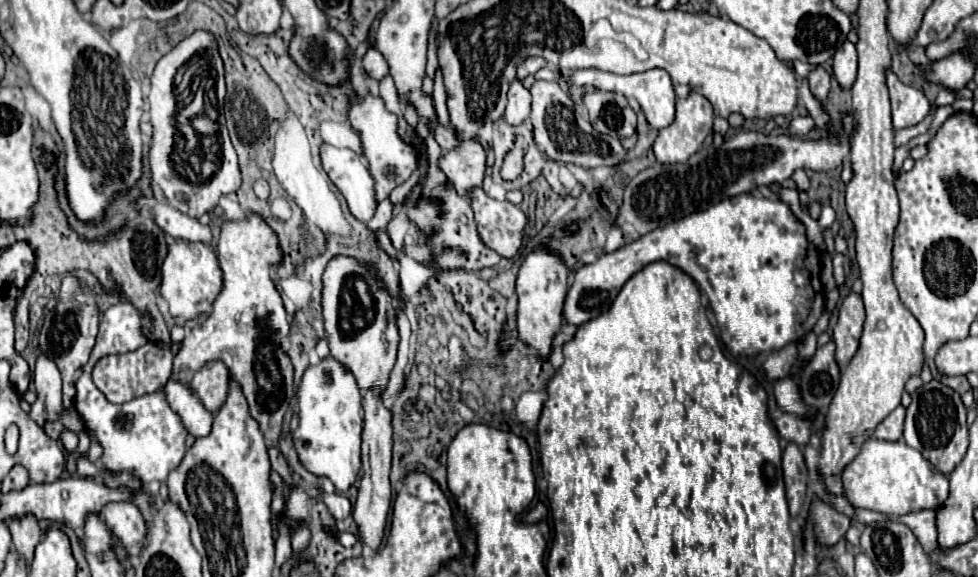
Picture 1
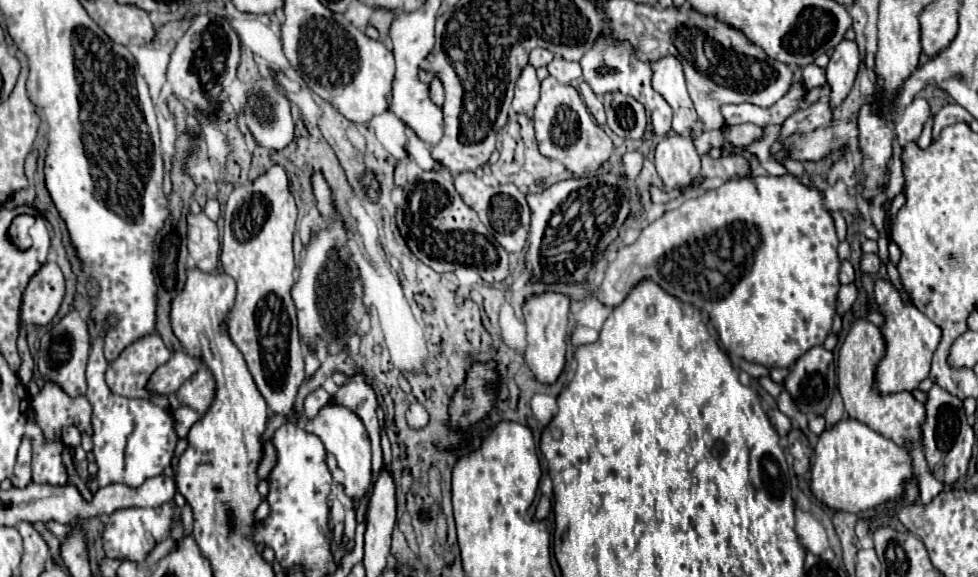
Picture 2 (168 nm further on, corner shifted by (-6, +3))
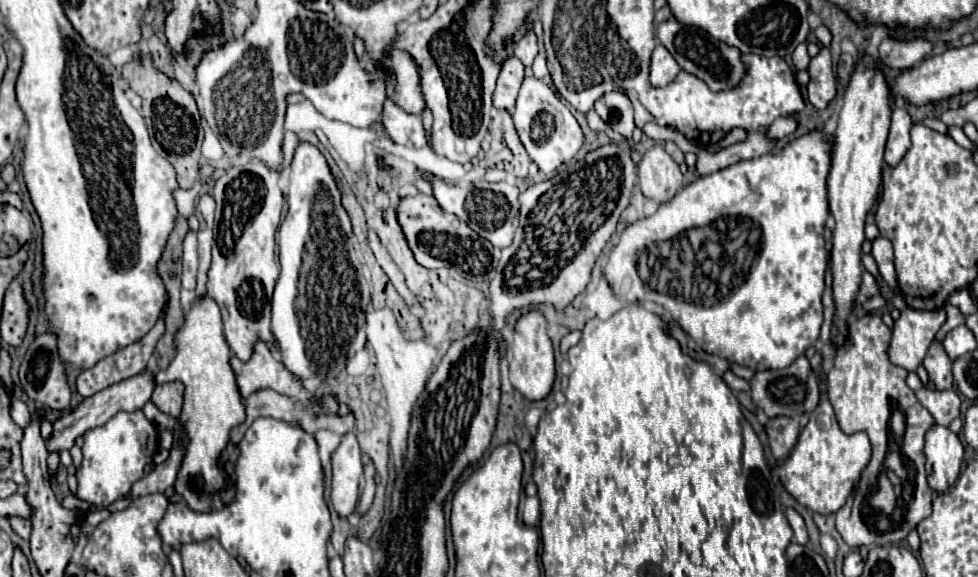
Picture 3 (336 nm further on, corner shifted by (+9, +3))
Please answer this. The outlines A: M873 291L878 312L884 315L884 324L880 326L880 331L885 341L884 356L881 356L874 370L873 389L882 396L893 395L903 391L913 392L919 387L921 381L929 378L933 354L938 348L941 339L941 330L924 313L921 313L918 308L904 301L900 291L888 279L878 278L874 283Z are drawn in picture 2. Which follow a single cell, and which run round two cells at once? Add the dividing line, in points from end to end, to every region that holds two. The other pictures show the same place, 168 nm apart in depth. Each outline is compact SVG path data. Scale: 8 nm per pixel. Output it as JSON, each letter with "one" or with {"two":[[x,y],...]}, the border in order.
{"A":"one"}

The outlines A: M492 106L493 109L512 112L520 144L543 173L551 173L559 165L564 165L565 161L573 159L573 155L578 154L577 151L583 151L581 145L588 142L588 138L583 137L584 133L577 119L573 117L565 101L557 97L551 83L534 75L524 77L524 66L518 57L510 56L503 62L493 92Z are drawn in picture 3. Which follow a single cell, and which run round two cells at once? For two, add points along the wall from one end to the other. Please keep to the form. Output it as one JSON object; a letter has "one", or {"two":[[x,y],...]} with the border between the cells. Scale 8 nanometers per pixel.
{"A":{"two":[[524,77],[520,84],[512,112]]}}

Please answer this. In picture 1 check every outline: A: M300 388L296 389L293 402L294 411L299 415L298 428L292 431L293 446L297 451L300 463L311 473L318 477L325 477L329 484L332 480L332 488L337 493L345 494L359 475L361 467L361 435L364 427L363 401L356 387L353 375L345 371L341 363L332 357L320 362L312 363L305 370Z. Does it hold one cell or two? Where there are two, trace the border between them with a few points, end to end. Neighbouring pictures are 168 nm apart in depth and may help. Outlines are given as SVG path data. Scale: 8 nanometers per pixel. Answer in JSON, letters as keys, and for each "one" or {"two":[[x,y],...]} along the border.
{"A":"one"}

